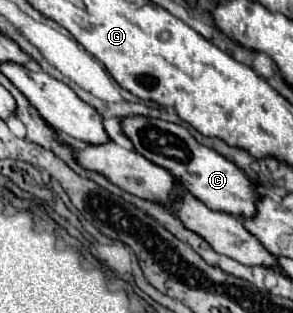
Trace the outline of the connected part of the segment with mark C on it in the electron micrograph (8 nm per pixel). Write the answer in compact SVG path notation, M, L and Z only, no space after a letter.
M127 117L123 119L121 127L125 135L133 141L135 151L139 151L149 161L173 173L181 181L181 185L199 201L203 201L207 207L235 217L255 215L255 199L259 199L259 193L255 191L257 183L251 177L247 177L227 157L223 157L211 147L197 143L185 127L177 123L167 123L163 119L151 119L151 117Z

